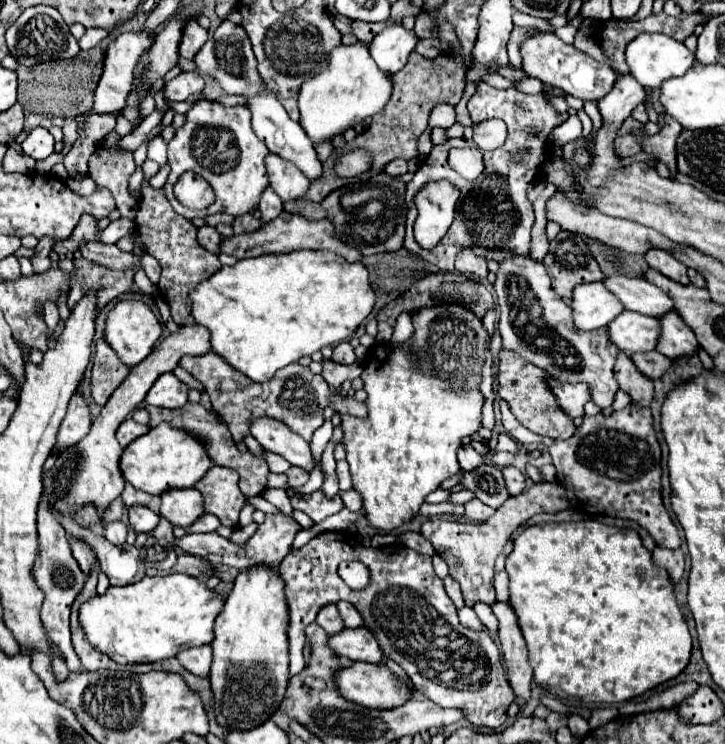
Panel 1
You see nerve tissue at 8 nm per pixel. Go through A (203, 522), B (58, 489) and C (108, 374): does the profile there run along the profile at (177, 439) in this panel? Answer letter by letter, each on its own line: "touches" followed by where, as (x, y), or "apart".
A: apart
B: touches (119, 467)
C: apart

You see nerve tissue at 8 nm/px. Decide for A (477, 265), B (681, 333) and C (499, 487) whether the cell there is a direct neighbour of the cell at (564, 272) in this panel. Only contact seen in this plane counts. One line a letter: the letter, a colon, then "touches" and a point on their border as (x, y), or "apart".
A: apart
B: apart
C: apart

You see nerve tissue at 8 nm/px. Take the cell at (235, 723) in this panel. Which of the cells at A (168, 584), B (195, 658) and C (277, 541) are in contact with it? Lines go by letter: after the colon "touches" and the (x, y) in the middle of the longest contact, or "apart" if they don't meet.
A: touches (214, 621)
B: touches (211, 659)
C: touches (259, 564)

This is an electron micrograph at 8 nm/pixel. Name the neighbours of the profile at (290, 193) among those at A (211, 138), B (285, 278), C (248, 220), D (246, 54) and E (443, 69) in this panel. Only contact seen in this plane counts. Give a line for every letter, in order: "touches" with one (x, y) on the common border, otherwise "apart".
A: touches (266, 169)
B: apart
C: apart
D: touches (293, 163)
E: touches (308, 189)

